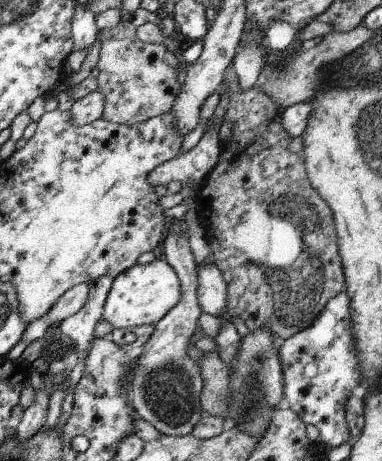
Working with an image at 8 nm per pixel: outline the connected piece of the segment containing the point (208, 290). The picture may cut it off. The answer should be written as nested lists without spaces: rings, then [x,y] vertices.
[[[213,262],[197,266],[197,299],[202,313],[226,316],[227,286],[220,269]]]

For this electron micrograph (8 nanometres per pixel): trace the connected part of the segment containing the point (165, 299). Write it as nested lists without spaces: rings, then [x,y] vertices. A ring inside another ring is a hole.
[[[154,259],[150,263],[136,263],[134,267],[128,268],[118,276],[115,276],[111,289],[107,294],[103,318],[112,326],[112,329],[125,329],[134,327],[143,327],[144,325],[154,325],[168,314],[183,298],[182,281],[179,279],[179,273],[172,268],[168,261]]]

